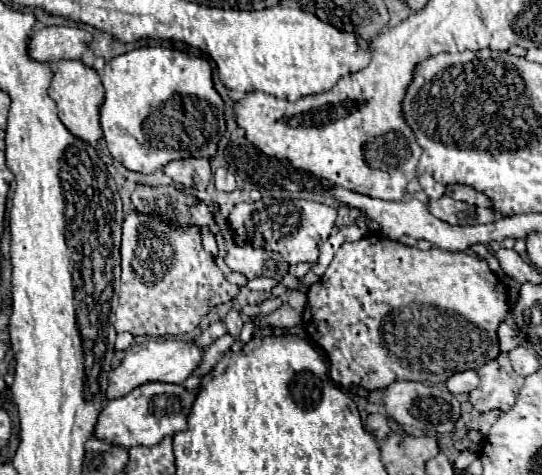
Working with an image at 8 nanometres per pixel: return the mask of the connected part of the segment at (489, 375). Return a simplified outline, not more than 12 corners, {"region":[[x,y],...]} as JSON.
{"region":[[508,354],[478,370],[470,392],[478,412],[510,410],[524,378]]}

